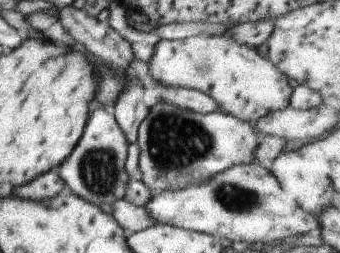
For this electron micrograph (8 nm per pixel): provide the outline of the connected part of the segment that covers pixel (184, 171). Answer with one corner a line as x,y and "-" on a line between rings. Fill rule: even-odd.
158,102
139,125
137,144
140,151
135,166
140,169
141,180
151,194
160,195
168,187
176,191
206,183
234,165
257,163
254,151
258,149
259,135
254,123
241,122
223,111
201,114

